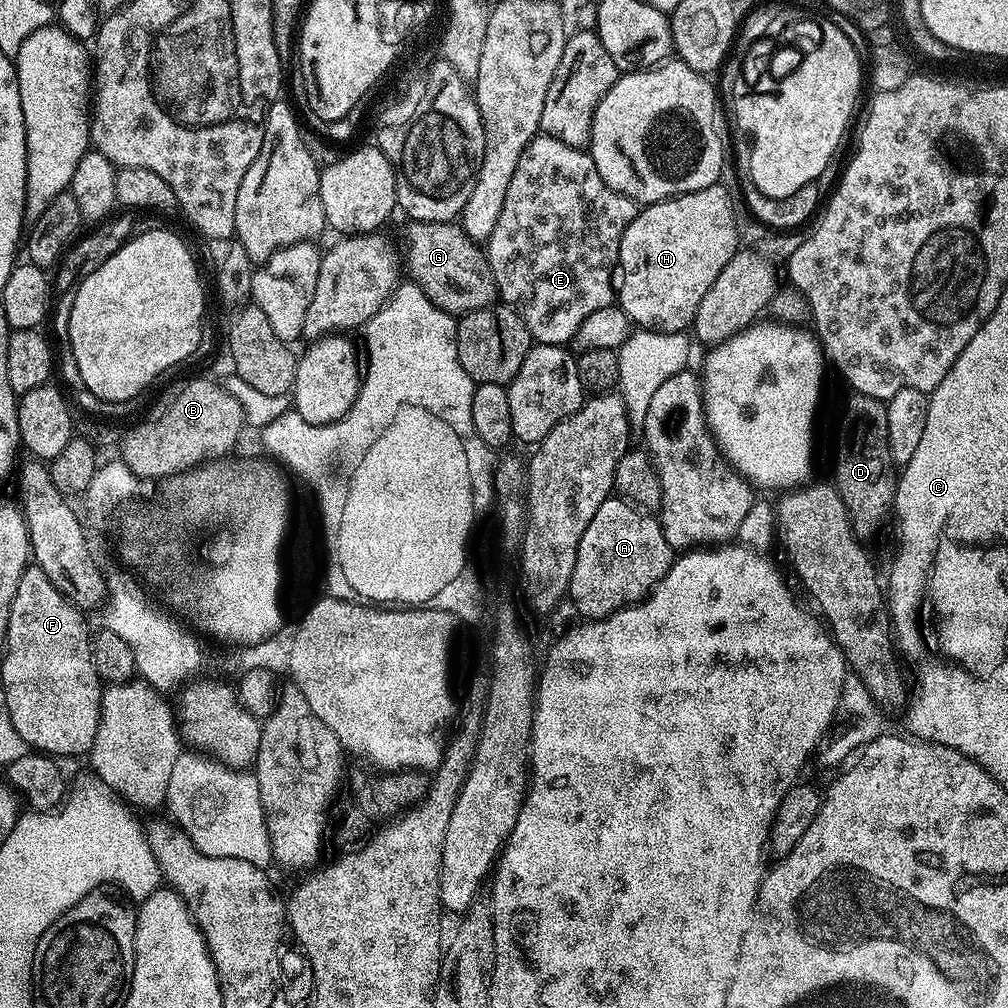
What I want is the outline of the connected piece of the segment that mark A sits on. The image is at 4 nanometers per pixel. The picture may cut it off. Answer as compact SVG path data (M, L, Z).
M613 494L608 497L606 502L602 502L602 506L598 506L598 511L594 513L594 518L590 518L590 526L586 526L586 534L582 534L582 542L578 542L578 558L574 562L574 570L570 578L570 586L568 587L567 599L572 600L572 604L581 612L581 617L588 620L600 620L604 616L614 614L618 610L628 607L630 604L639 604L641 600L647 597L648 593L656 587L656 583L661 580L670 570L674 559L674 550L670 546L670 542L666 542L666 534L662 530L659 519L651 511L636 507L630 500L625 500L619 495Z

